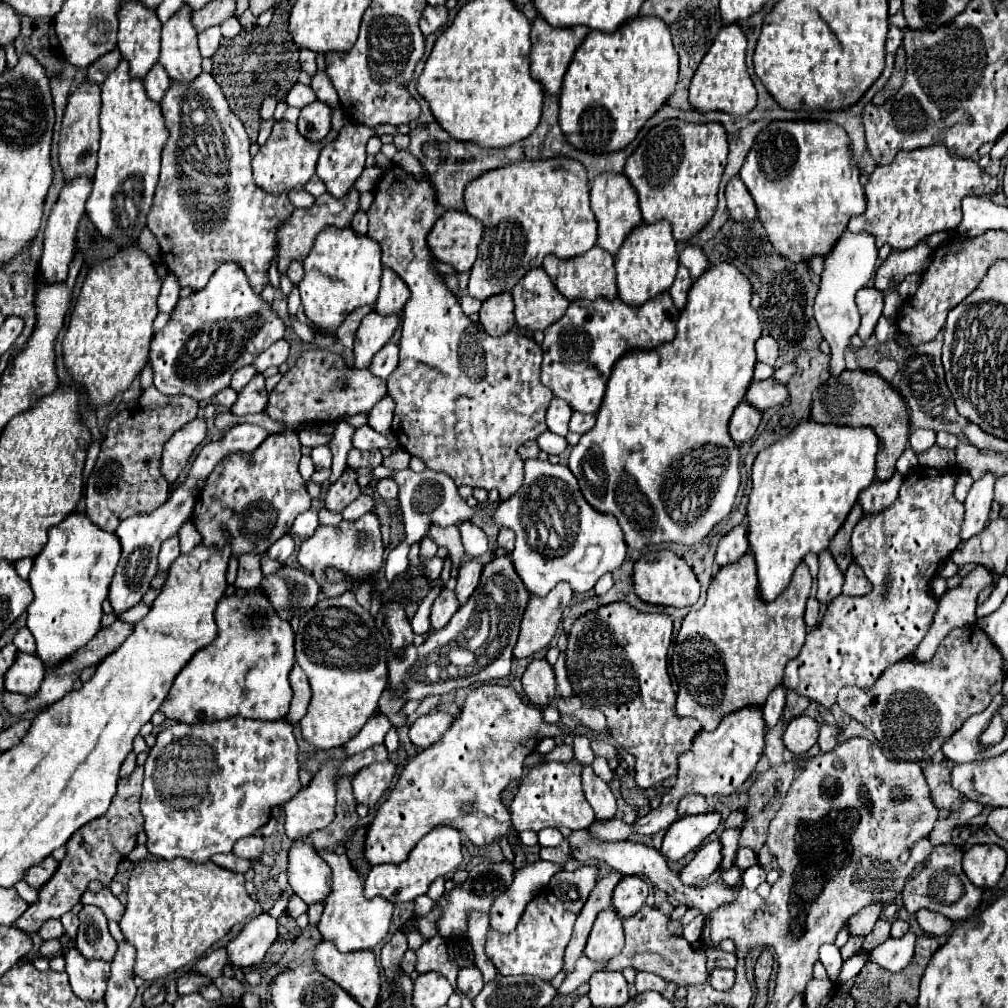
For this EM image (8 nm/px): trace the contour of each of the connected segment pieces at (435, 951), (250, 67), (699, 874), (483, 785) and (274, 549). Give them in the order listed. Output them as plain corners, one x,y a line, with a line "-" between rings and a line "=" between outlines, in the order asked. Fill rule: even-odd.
439,936
427,940
419,950
417,950
417,972
441,972
453,986
455,994
461,998
461,990
457,986
457,964
453,956
453,942
443,940
=
245,30
235,38
223,38
219,50
211,58
213,62
213,76
221,86
231,110
239,114
241,122
245,124
249,138
257,142
259,126
261,126
261,102
269,96
275,100
285,100
291,86
297,82
299,76
299,48
295,44
267,44
267,46
253,46
245,44
=
715,840
711,844
705,844
695,858
679,872
679,880
685,882
687,886
697,886
705,878
709,878
721,862
721,844
=
485,684
485,686
473,688
473,690
467,694
467,700
465,700
465,704
463,704
461,714
453,720
453,724
449,726
449,730
441,736
441,740
437,740
435,744
431,744
431,746
425,748
423,752
419,752
419,754
403,768
403,772
399,774
399,780
397,780
395,788
389,792
387,800
385,800
385,802
381,804
381,808
377,810
377,816
375,816
375,820
371,822
371,826
369,826
369,830
367,830
367,840
365,840
365,856
367,856
369,864
373,864
373,866
375,866
375,864
401,864
401,862
409,856
411,848
413,848
429,830
433,830
433,828
439,826
439,824
449,824
449,826
453,826
453,828
465,832
467,838
469,838
473,844
477,844
477,846
489,844
489,842
493,842
493,838
509,834
509,830
511,830
511,818
509,818
507,808
501,804
501,790
503,790
509,782
519,780
519,778
523,776
525,758
537,748
539,740
543,740
543,738
557,738
559,734
561,734
561,728
559,728
557,724
547,724
547,722
543,720
543,712
541,712
537,706
531,706
531,704
523,702
519,694
517,694
511,686
499,686
499,684
493,684
493,686
491,686
491,684
=
285,534
267,550
267,556
273,560
279,560
279,562
285,562
293,552
295,552
295,542
293,542
291,534

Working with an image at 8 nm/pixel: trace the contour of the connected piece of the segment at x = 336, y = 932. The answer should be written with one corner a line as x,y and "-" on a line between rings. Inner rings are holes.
317,851
333,870
333,890
323,902
323,914
319,920
319,930
325,940
333,940
341,952
353,950
371,950
375,948
389,932
389,922
393,916
393,904
381,896
365,896
365,880
351,866
347,856
337,856
328,851

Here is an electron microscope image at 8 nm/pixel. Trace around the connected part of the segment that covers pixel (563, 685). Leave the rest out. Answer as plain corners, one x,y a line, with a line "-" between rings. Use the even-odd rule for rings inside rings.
561,652
561,656
559,656
559,660
555,662
553,670
555,670
555,678
557,678
557,694
559,694
561,698
571,698
573,690
571,690
571,684
569,684
569,680
567,680
565,654
563,654
563,652

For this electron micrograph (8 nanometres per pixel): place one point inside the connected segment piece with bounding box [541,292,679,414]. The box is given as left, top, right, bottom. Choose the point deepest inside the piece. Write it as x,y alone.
579,350

